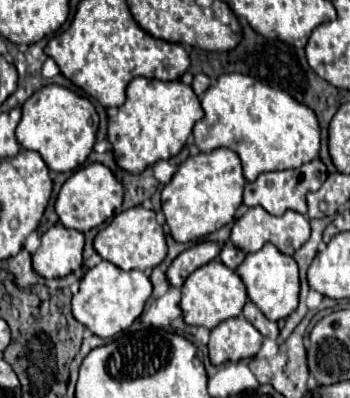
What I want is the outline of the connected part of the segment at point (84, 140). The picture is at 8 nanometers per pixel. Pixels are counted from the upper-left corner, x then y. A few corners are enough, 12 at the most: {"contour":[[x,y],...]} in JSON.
{"contour":[[60,85],[38,89],[16,127],[50,171],[90,155],[98,115]]}

